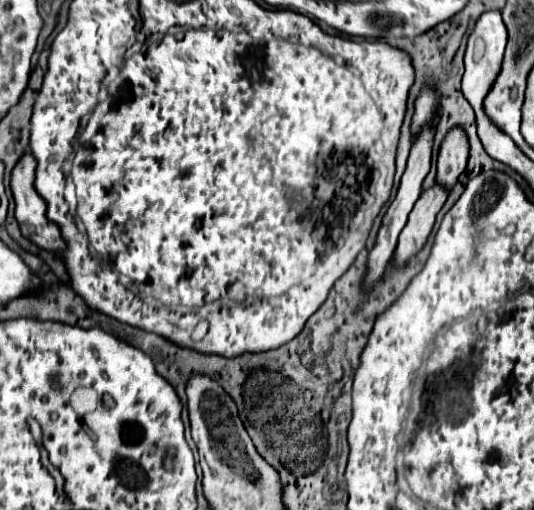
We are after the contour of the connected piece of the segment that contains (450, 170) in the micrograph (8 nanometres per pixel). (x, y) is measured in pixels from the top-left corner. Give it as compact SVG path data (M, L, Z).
M454 126L444 136L444 142L438 152L438 176L436 182L448 190L456 184L458 176L464 172L468 162L470 142L462 126Z

